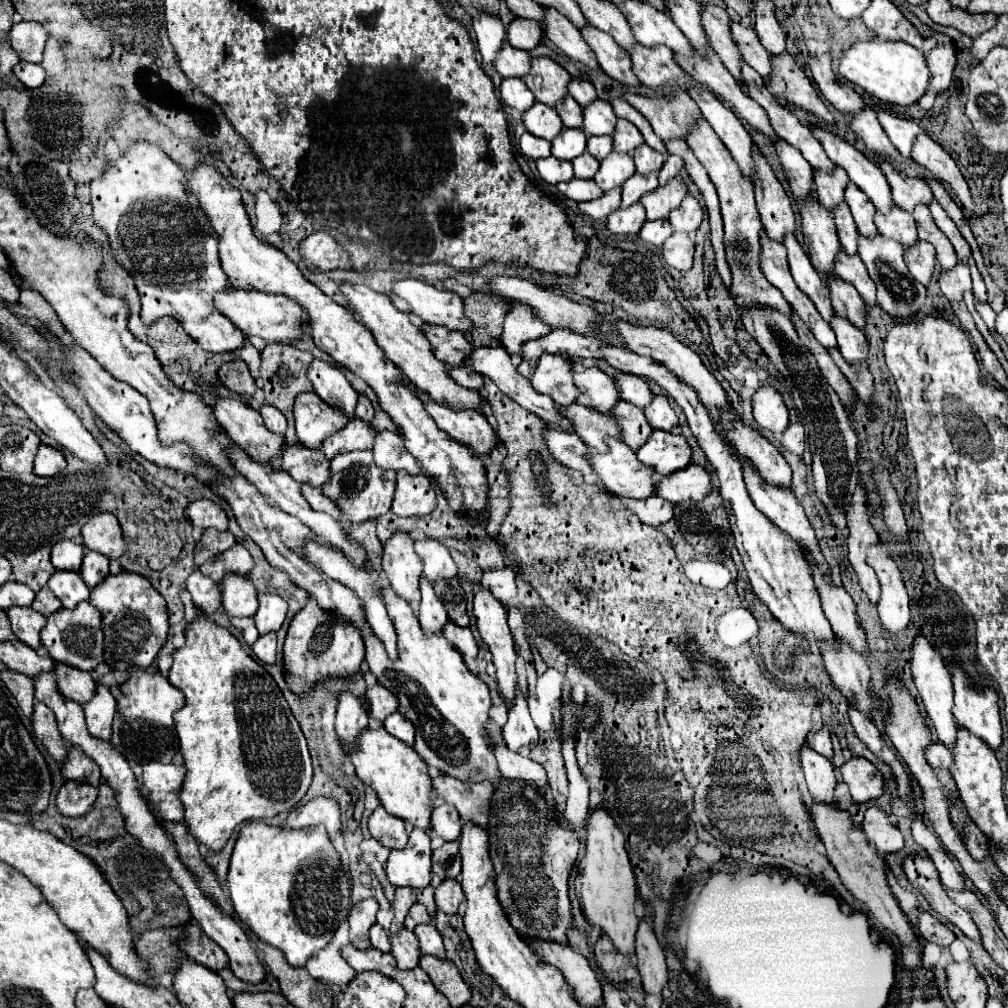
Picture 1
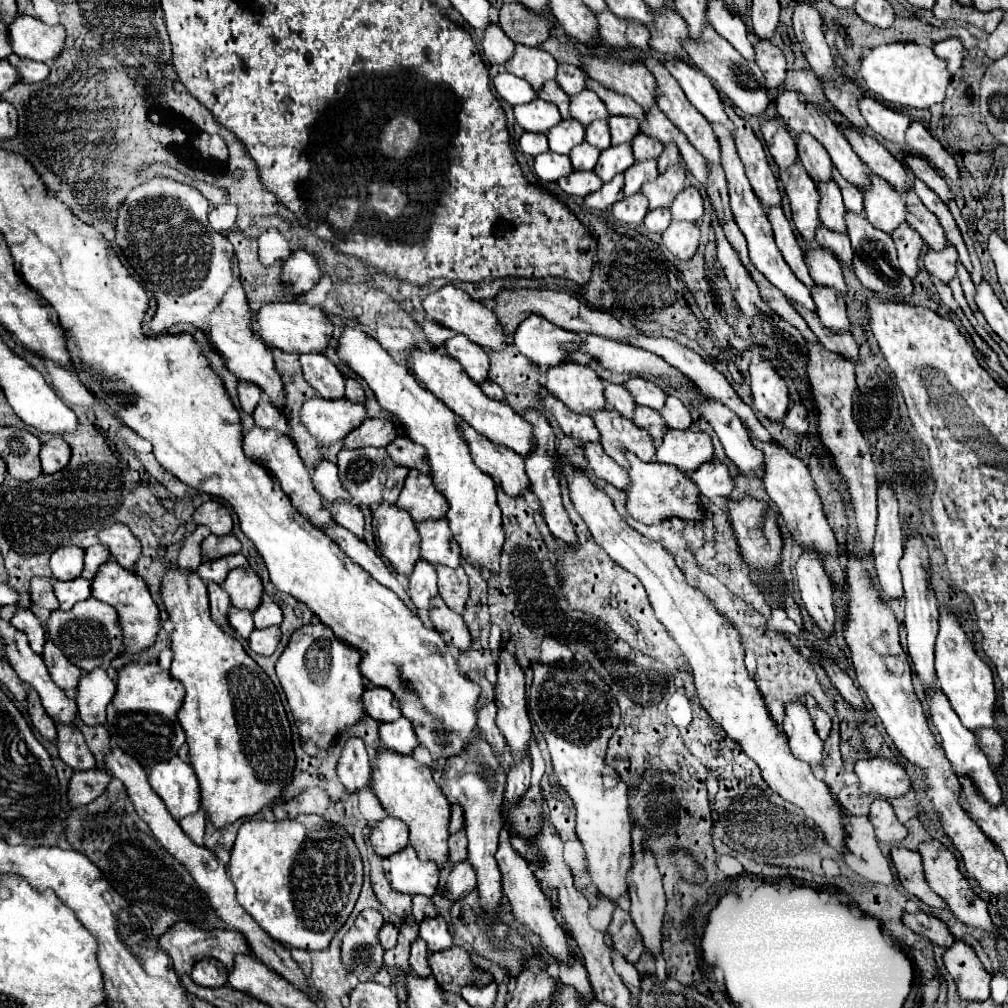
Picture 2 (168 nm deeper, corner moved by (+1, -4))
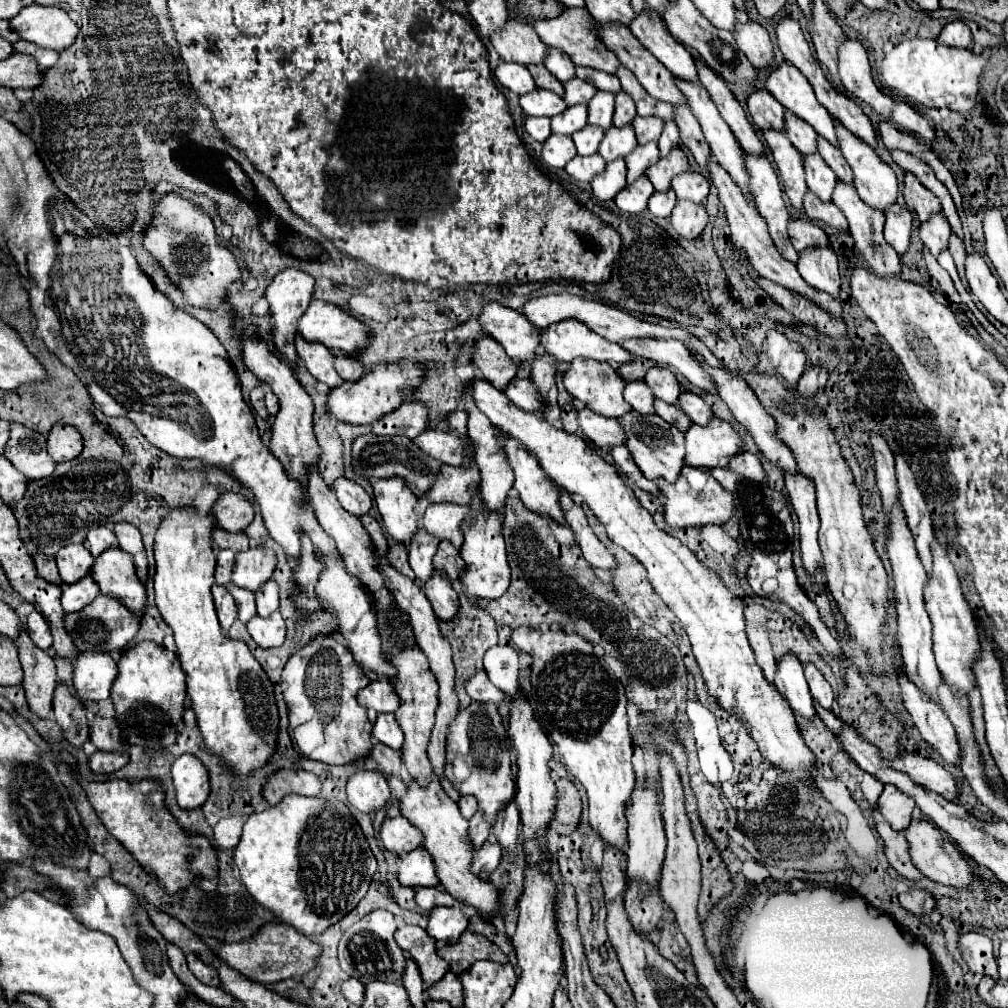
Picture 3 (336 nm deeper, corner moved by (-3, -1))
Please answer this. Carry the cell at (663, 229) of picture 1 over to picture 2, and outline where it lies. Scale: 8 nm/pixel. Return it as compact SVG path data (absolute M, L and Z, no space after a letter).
M659 208L655 212L649 212L643 220L645 228L649 232L655 232L655 234L663 234L667 230L667 226L671 224L671 212L667 208Z

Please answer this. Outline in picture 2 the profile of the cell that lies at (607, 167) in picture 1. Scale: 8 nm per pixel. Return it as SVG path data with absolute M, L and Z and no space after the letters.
M629 144L611 146L611 148L607 148L607 152L601 152L599 162L595 166L595 174L603 182L609 182L609 180L613 180L613 176L623 174L633 164L635 164L635 160L633 160L633 152L631 152Z

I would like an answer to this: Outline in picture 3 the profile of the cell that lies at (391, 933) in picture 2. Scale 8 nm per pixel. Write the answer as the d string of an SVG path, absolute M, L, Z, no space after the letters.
M401 925L395 933L397 945L411 957L421 973L425 985L435 985L449 971L449 963L437 955L436 941L417 925Z

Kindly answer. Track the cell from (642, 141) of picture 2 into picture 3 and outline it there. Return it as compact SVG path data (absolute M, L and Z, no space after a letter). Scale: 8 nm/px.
M637 115L631 125L635 127L637 141L647 143L647 141L657 141L659 133L663 131L663 121L659 117L641 117Z

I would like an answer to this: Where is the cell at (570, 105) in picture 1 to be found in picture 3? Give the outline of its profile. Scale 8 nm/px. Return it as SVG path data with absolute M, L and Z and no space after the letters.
M541 63L539 65L529 65L529 71L531 71L537 87L543 87L543 89L549 89L549 91L555 91L555 93L563 95L561 81L557 77L553 77Z

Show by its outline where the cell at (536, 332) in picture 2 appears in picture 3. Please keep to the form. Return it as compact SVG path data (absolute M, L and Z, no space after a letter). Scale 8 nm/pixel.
M575 319L561 321L559 325L551 325L551 329L541 331L541 345L547 353L565 363L573 361L575 357L607 361L615 367L633 361L633 355L625 351L619 343L603 339Z

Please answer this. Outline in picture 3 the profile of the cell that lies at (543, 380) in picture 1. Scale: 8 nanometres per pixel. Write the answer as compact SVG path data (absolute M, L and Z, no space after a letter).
M575 359L571 363L571 369L563 375L563 383L565 389L579 401L583 401L591 411L605 415L605 417L613 417L619 419L623 413L629 413L633 407L623 399L623 389L625 389L625 379L609 365L609 363L601 363L595 359Z

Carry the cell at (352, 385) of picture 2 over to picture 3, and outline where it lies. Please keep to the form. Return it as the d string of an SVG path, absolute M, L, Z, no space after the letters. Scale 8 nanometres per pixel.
M343 353L335 355L335 369L345 381L359 381L363 375L363 363L357 357L347 357Z

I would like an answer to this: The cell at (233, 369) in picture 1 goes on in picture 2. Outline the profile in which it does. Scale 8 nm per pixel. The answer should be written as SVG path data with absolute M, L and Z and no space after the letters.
M241 380L241 382L237 384L237 394L239 394L239 404L241 404L241 408L243 408L247 414L251 414L251 412L255 410L257 402L259 402L261 388L255 386L255 384L251 384L251 382Z

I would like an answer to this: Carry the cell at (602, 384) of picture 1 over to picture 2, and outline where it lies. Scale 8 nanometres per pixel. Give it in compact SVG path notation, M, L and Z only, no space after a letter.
M609 384L605 388L605 402L607 402L607 408L611 410L617 410L621 416L625 418L631 418L631 412L635 410L635 402L631 400L629 392L623 388L623 386L617 386L617 384Z

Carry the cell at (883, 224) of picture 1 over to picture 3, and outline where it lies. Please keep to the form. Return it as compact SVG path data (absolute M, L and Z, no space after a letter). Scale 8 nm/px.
M833 119L833 123L835 123L835 135L839 137L839 147L841 147L845 159L847 159L851 171L853 171L853 177L855 177L853 183L855 183L857 193L861 195L861 199L867 205L873 205L873 207L885 211L887 205L891 205L891 203L897 201L897 189L899 189L899 185L897 185L895 171L885 161L881 161L881 157L875 153L873 147L869 147L863 141L859 141L859 137L855 137L849 129L845 129L837 119Z

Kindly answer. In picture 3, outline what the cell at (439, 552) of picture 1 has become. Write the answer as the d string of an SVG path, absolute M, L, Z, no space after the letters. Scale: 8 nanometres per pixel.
M431 503L421 519L421 525L437 535L439 539L449 539L457 549L463 545L463 531L461 525L467 523L471 509L465 505L455 503Z

